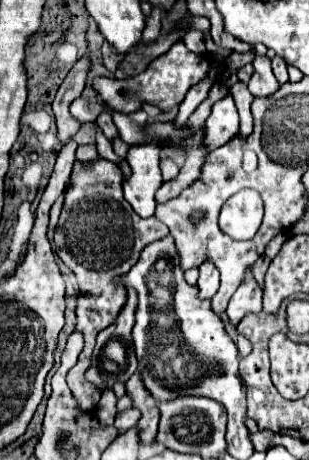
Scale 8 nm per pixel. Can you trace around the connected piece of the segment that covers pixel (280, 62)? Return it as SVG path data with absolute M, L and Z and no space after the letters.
M275 56L271 62L273 62L273 74L275 74L275 78L279 80L279 84L285 84L289 80L287 78L287 64L285 64L285 60L279 58L279 56Z

